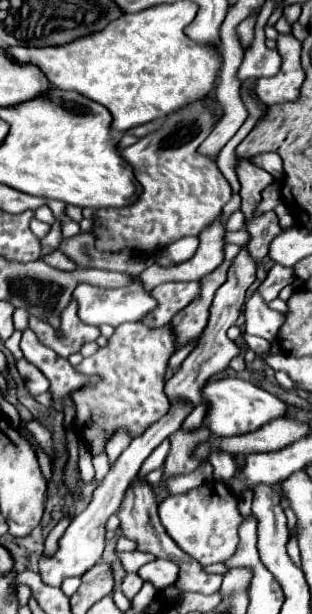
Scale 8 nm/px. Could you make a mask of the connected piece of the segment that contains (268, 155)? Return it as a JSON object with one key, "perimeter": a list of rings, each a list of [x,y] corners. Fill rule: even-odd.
{"perimeter":[[[265,152],[265,154],[253,156],[251,162],[257,164],[257,166],[263,166],[263,170],[267,170],[273,178],[283,180],[283,176],[285,176],[285,174],[283,174],[283,160],[281,160],[281,156],[275,154],[275,152]]]}

